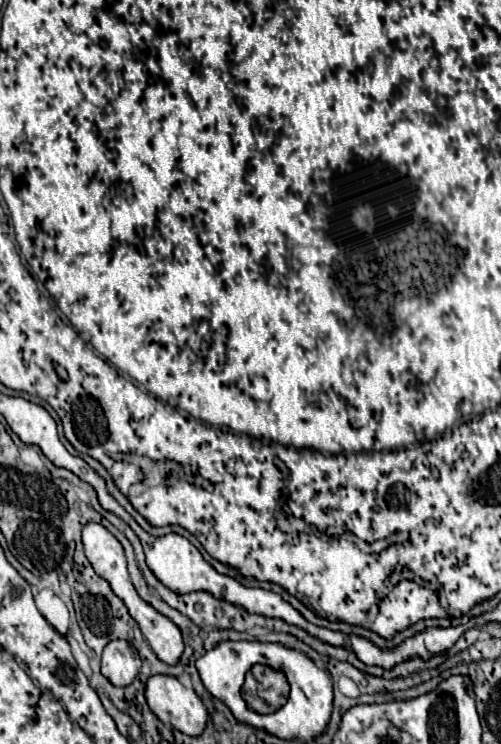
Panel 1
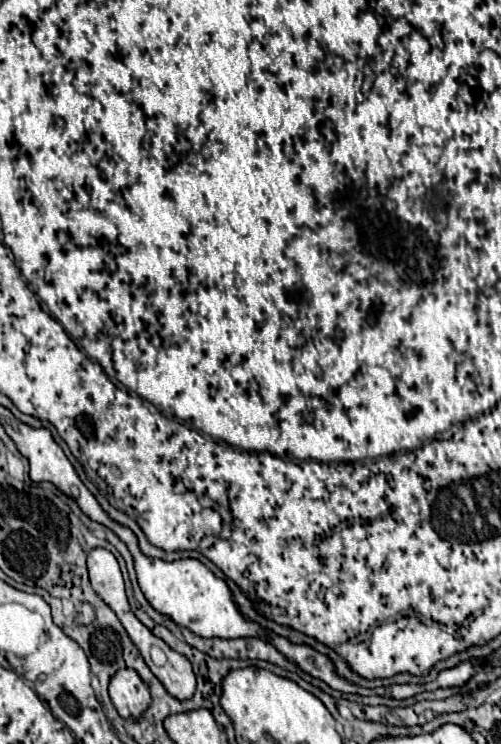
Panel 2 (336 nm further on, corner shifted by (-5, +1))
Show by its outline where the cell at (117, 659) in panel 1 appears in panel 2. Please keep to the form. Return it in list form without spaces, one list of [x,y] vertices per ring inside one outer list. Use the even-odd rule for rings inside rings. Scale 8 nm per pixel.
[[[121,669],[109,683],[109,697],[121,717],[141,717],[149,707],[151,695],[143,679],[133,669]]]

